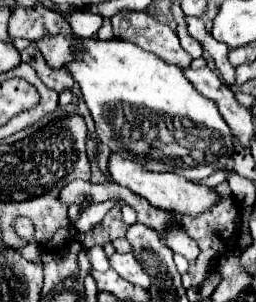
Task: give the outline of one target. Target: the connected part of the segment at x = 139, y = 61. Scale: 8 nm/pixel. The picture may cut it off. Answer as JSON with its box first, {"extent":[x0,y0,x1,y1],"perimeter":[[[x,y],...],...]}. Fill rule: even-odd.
{"extent":[37,36,235,182],"perimeter":[[[63,36],[43,38],[37,42],[39,50],[43,52],[45,60],[53,68],[67,66],[73,80],[83,90],[83,100],[87,108],[91,110],[91,116],[95,120],[97,136],[99,140],[111,148],[111,152],[117,152],[125,158],[131,158],[133,162],[141,162],[147,170],[153,172],[175,172],[179,176],[185,176],[191,182],[201,182],[207,176],[223,170],[227,164],[227,158],[235,154],[233,146],[233,134],[225,120],[221,118],[217,104],[203,94],[197,94],[193,90],[193,84],[185,78],[183,70],[167,64],[165,60],[157,58],[155,54],[149,54],[141,50],[139,46],[125,42],[125,40],[85,40],[83,46],[77,50],[69,50],[69,40]],[[189,128],[203,128],[205,132],[189,132]]]}

